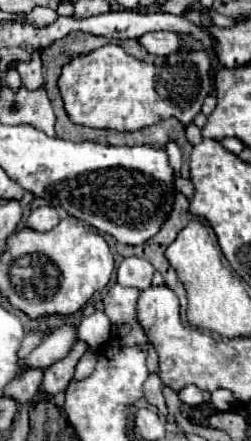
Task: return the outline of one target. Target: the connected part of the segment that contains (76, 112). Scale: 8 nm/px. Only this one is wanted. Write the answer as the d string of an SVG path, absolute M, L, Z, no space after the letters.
M107 44L67 62L59 76L59 92L71 122L81 126L133 132L171 116L187 126L211 90L209 70L211 60L205 50L175 52L157 66L129 56L119 44Z

